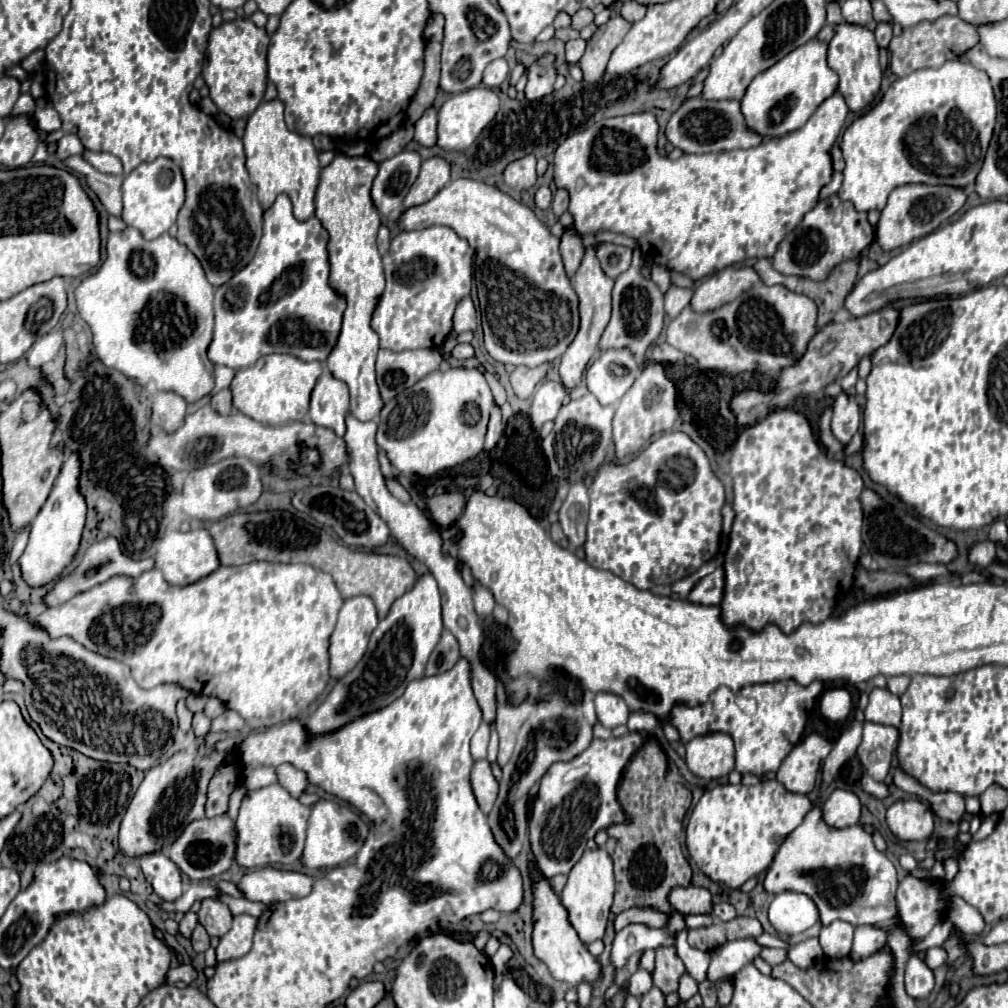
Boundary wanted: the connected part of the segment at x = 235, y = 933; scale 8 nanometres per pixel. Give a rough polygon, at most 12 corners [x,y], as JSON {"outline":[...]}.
{"outline":[[234,916],[220,938],[218,962],[240,958],[252,948],[256,922]]}

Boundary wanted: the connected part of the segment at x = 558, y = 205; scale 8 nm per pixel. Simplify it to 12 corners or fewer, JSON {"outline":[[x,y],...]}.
{"outline":[[556,190],[552,210],[556,216],[568,210],[568,192]]}

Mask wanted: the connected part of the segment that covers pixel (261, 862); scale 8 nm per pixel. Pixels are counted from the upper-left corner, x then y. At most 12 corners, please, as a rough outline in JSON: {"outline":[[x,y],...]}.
{"outline":[[280,784],[248,792],[236,864],[296,862],[310,808]]}

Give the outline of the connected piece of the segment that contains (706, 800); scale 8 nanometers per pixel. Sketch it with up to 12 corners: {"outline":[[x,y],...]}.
{"outline":[[778,780],[718,784],[686,826],[710,880],[772,864],[812,802]]}

